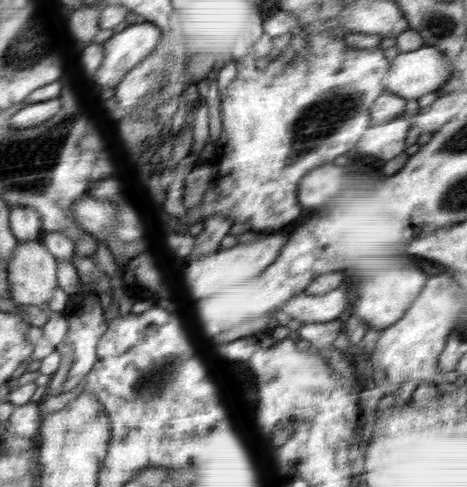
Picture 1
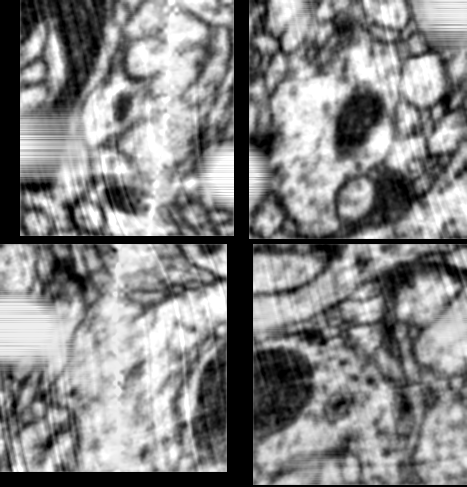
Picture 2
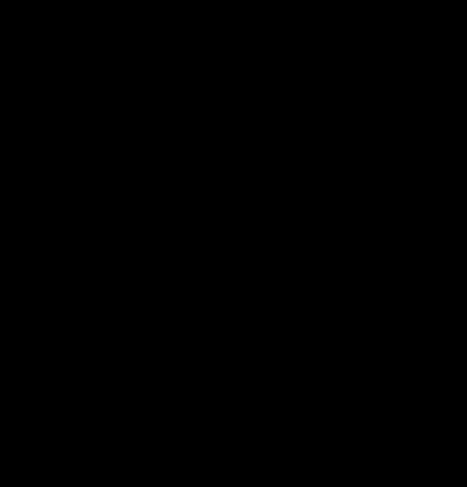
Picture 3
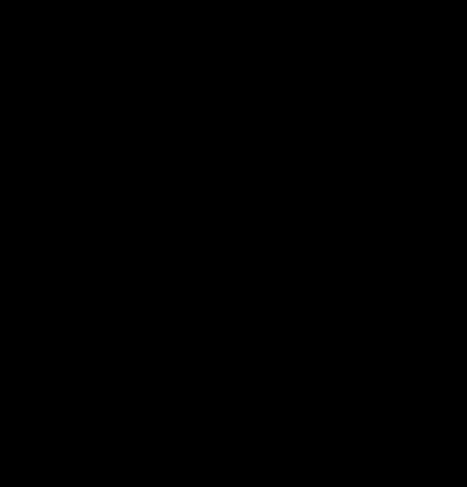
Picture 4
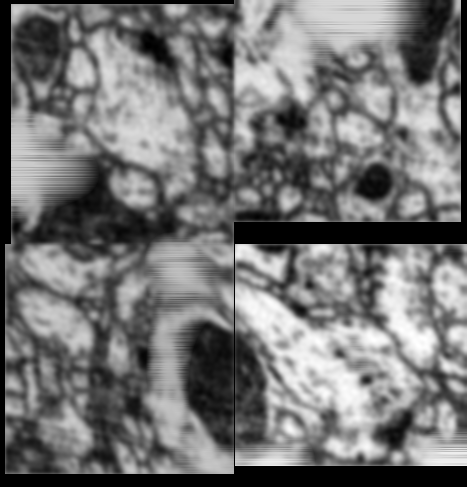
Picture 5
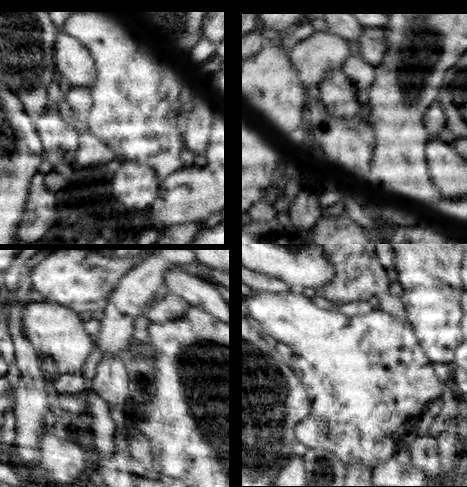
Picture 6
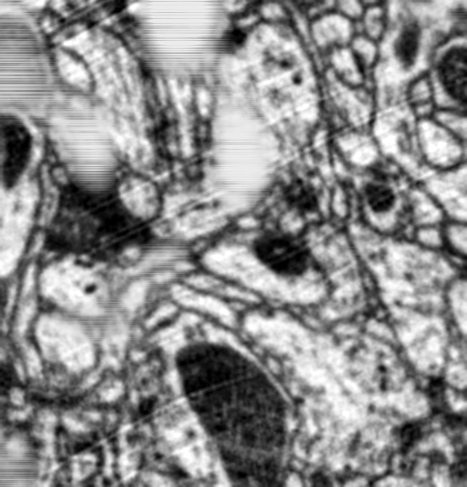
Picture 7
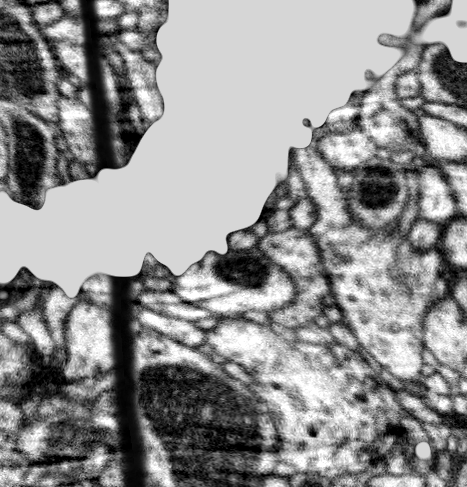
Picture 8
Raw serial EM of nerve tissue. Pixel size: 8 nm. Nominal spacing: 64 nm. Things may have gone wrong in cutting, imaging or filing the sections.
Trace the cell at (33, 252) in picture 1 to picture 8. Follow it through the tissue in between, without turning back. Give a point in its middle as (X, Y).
(449, 336)

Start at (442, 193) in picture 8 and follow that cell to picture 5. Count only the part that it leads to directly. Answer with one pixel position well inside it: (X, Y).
(411, 202)

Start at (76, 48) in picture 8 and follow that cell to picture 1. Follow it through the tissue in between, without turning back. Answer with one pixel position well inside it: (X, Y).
(423, 72)

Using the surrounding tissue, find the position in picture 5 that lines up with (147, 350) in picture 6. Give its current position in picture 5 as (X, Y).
(153, 332)

